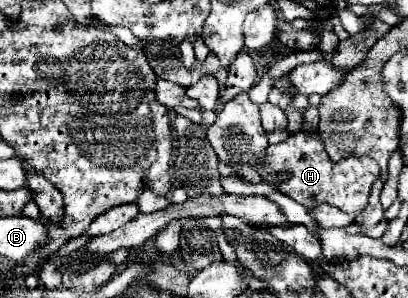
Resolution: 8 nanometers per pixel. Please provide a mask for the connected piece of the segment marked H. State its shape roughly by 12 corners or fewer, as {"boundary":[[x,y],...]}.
{"boundary":[[303,131],[269,145],[265,169],[305,207],[325,201],[349,215],[365,209],[379,163],[335,163]]}

